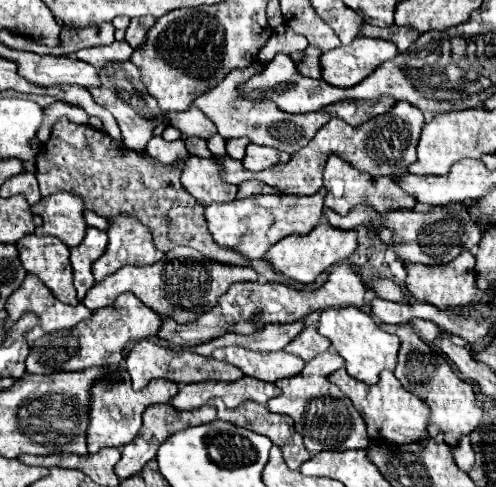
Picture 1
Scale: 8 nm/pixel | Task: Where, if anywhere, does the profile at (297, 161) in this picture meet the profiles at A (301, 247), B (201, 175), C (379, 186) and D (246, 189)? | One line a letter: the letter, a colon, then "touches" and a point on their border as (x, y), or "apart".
A: apart
B: touches (223, 172)
C: touches (353, 167)
D: touches (259, 181)

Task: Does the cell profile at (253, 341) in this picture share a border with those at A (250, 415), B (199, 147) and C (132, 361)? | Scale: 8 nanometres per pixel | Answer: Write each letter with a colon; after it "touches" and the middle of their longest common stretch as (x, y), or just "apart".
A: apart
B: apart
C: touches (197, 353)

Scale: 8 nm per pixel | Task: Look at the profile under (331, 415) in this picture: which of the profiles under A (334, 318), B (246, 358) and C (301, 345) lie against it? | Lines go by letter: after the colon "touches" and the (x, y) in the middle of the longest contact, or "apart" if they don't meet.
A: touches (340, 355)
B: touches (292, 375)
C: touches (318, 355)

